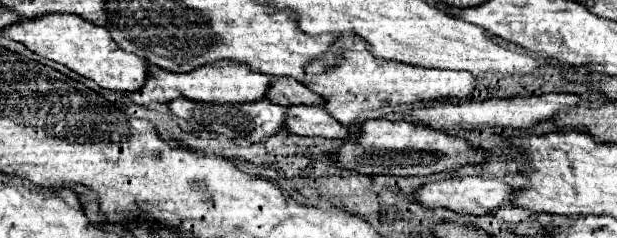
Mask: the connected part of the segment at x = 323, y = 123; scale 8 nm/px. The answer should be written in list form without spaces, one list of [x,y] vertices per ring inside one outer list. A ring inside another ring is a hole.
[[[297,105],[289,107],[285,127],[297,135],[325,137],[325,139],[347,139],[349,131],[337,119],[333,119],[323,107]]]

